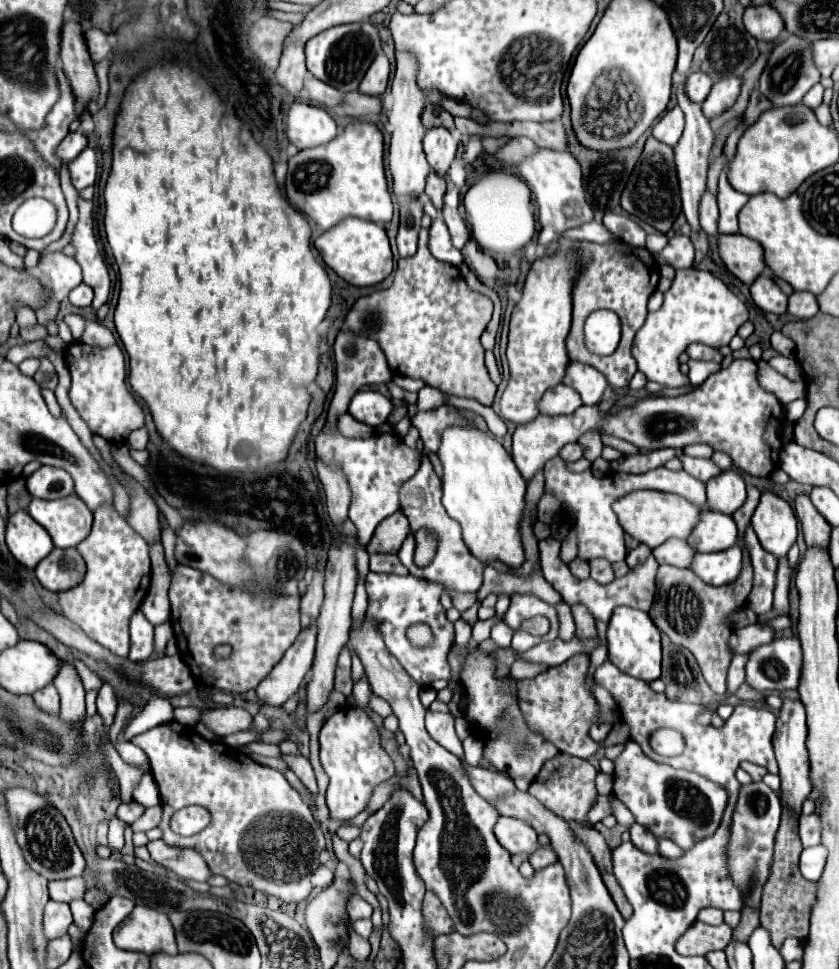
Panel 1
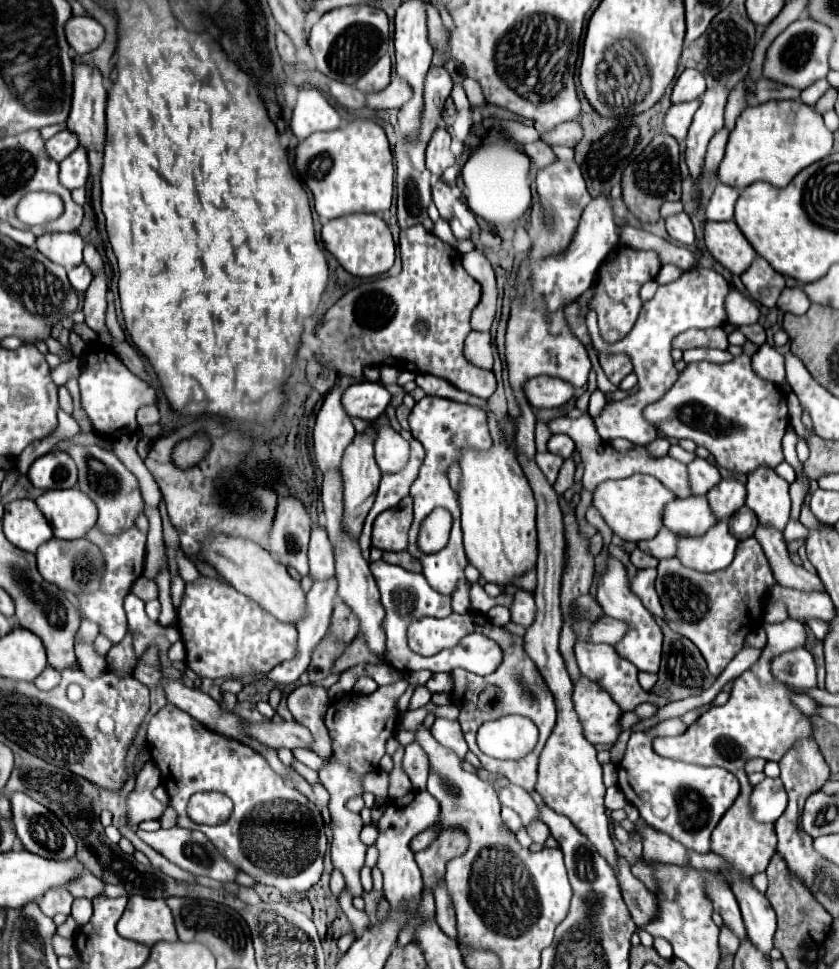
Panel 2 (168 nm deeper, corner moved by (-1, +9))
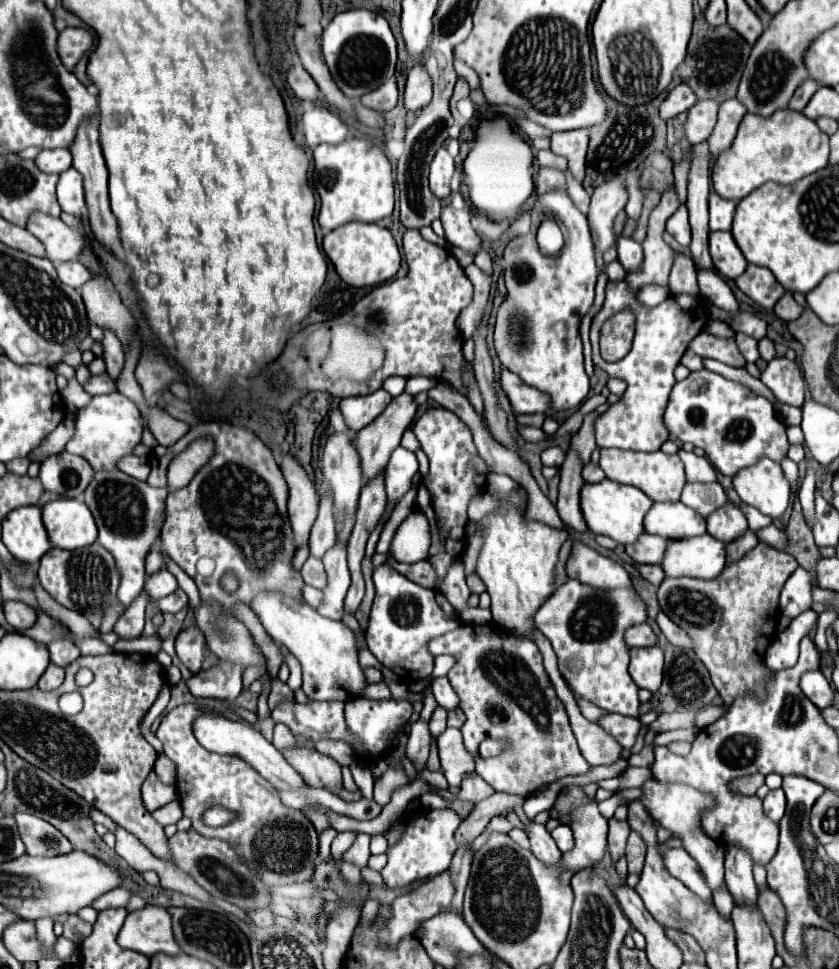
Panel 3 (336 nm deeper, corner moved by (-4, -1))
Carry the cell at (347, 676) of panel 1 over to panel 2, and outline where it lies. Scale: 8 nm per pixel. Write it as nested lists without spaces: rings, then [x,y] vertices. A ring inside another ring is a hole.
[[[341,599],[335,601],[335,609],[333,609],[333,617],[331,617],[331,631],[345,645],[349,645],[355,639],[355,635],[359,633],[357,615],[353,615],[349,605],[345,605]]]

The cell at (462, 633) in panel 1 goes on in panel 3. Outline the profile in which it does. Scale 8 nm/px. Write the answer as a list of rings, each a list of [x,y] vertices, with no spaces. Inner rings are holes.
[[[496,623],[460,625],[428,643],[430,655],[450,653],[458,663],[450,669],[448,679],[460,697],[460,709],[466,715],[462,725],[464,745],[474,755],[476,773],[496,791],[530,797],[542,785],[562,777],[577,776],[590,771],[582,757],[574,733],[568,723],[564,705],[554,693],[548,673],[542,665],[542,653],[536,643],[516,637]],[[486,737],[508,737],[512,749],[500,757],[482,759],[478,745]]]

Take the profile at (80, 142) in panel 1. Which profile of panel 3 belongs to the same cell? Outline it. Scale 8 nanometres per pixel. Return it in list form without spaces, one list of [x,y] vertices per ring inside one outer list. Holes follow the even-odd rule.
[[[44,149],[36,157],[36,165],[44,173],[62,173],[72,167],[72,155],[68,149]]]

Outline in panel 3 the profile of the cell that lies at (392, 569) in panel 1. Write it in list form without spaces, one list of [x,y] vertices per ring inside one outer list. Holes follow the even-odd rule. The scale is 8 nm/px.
[[[392,557],[386,559],[386,563],[396,569],[398,573],[406,575],[410,581],[422,585],[422,587],[436,587],[436,573],[432,569],[432,565],[428,561],[418,561],[418,563],[412,563],[412,565],[406,565],[406,563],[398,563],[394,561]]]

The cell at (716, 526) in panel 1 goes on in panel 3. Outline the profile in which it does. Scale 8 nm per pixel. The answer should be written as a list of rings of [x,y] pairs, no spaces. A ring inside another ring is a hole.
[[[654,503],[644,519],[646,533],[664,539],[690,539],[706,533],[706,519],[684,503]]]

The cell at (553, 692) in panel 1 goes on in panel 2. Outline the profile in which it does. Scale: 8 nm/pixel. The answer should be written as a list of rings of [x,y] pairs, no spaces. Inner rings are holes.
[[[581,677],[573,687],[573,703],[585,737],[593,745],[609,745],[617,741],[621,733],[619,719],[623,711],[619,705],[615,705],[609,693],[599,689],[597,683]]]

